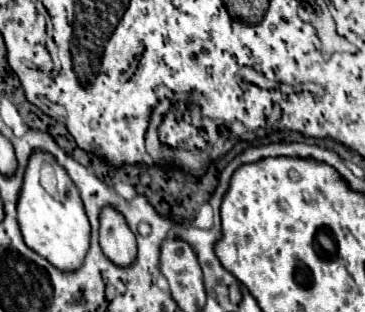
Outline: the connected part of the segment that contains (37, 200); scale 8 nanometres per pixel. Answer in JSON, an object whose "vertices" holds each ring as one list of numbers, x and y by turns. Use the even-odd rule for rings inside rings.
{"vertices":[[35,152,27,164,25,182,21,188,19,204,17,204,17,220,23,234,25,244,37,252,41,258,45,258,49,264,53,264,61,272,75,272,83,266,83,260,89,252,89,238,91,238,91,226,85,216,79,192,75,184,69,180,67,172,49,156],[45,162,51,162,51,170,57,178,57,194,51,196,41,186,41,168]]}

